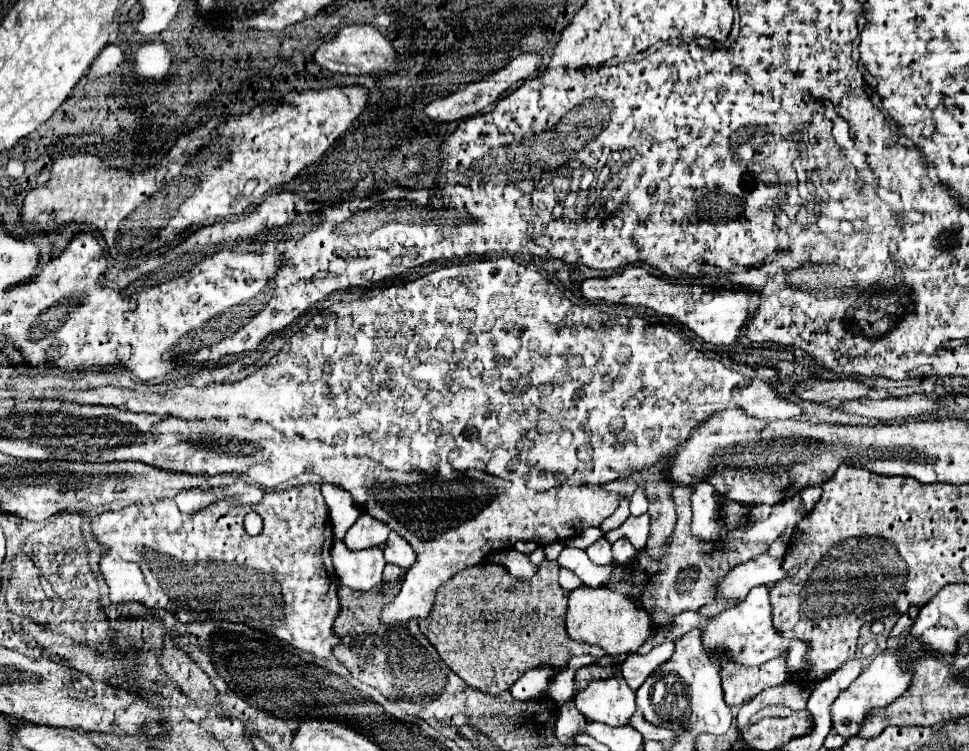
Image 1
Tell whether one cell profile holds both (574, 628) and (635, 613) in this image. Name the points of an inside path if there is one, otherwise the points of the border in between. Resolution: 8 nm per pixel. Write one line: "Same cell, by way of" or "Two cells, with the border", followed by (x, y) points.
Same cell, by way of (575, 632)

